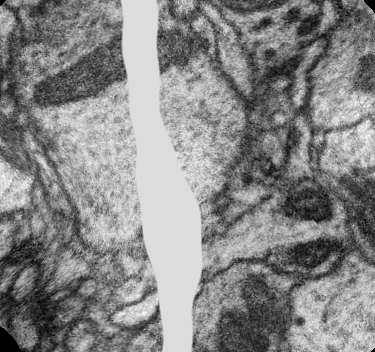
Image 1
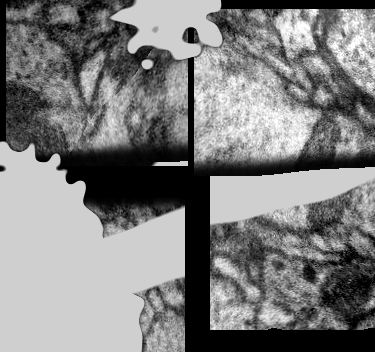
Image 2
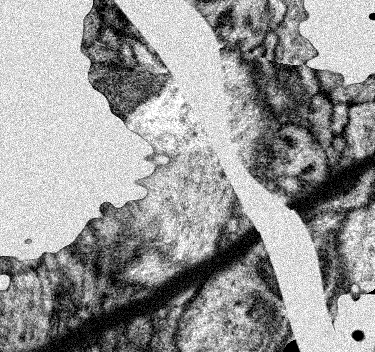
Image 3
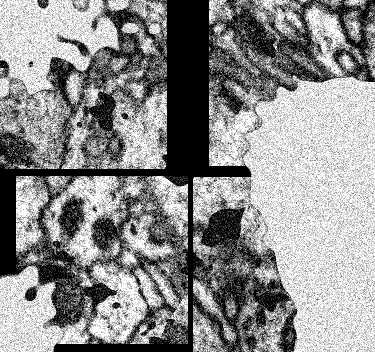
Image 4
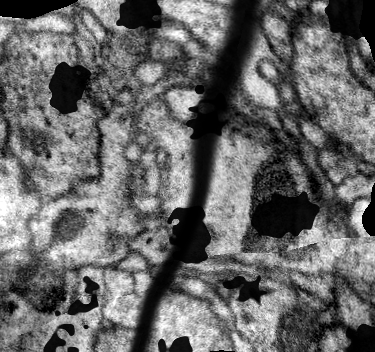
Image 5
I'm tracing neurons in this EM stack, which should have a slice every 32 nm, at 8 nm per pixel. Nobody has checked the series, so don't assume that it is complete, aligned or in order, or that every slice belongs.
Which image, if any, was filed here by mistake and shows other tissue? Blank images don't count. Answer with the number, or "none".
none

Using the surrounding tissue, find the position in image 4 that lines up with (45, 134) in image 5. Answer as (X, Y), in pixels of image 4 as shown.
(18, 142)

